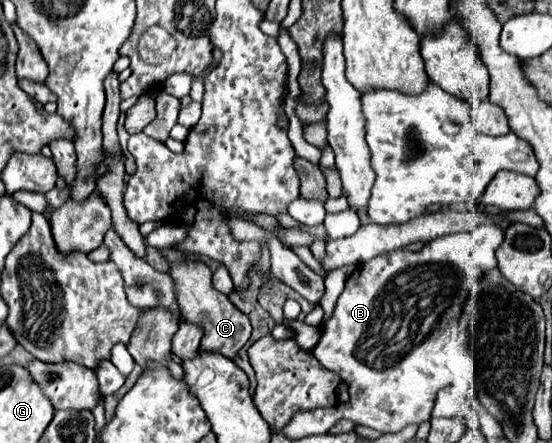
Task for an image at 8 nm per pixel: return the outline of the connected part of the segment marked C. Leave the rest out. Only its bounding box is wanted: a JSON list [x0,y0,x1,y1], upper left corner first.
[169,260,251,358]

